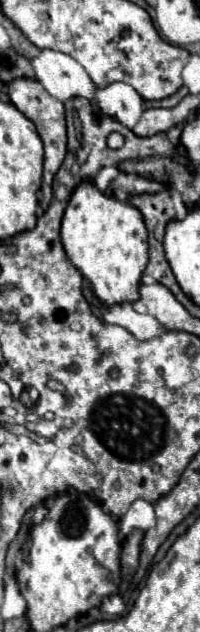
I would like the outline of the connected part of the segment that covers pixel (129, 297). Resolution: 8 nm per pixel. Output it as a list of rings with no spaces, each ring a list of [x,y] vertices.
[[[83,181],[81,185],[75,187],[75,191],[69,199],[69,205],[65,209],[63,223],[61,223],[61,241],[67,251],[67,257],[83,273],[83,277],[91,283],[93,295],[103,305],[113,307],[119,303],[135,303],[139,299],[141,275],[147,267],[149,251],[147,251],[147,229],[145,229],[143,217],[133,205],[121,203],[115,197],[107,197],[93,183]]]

